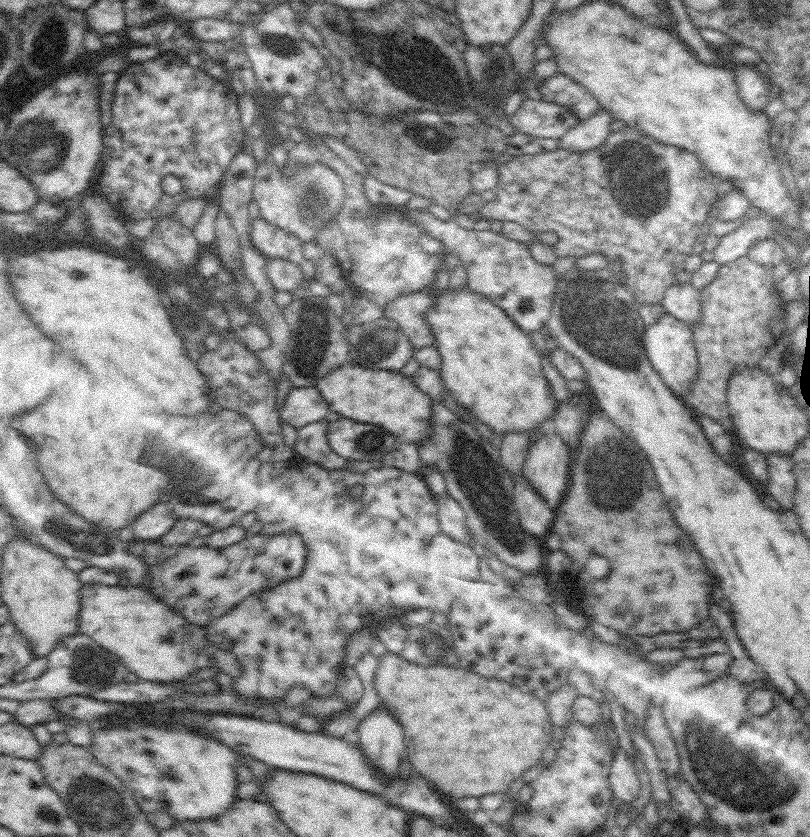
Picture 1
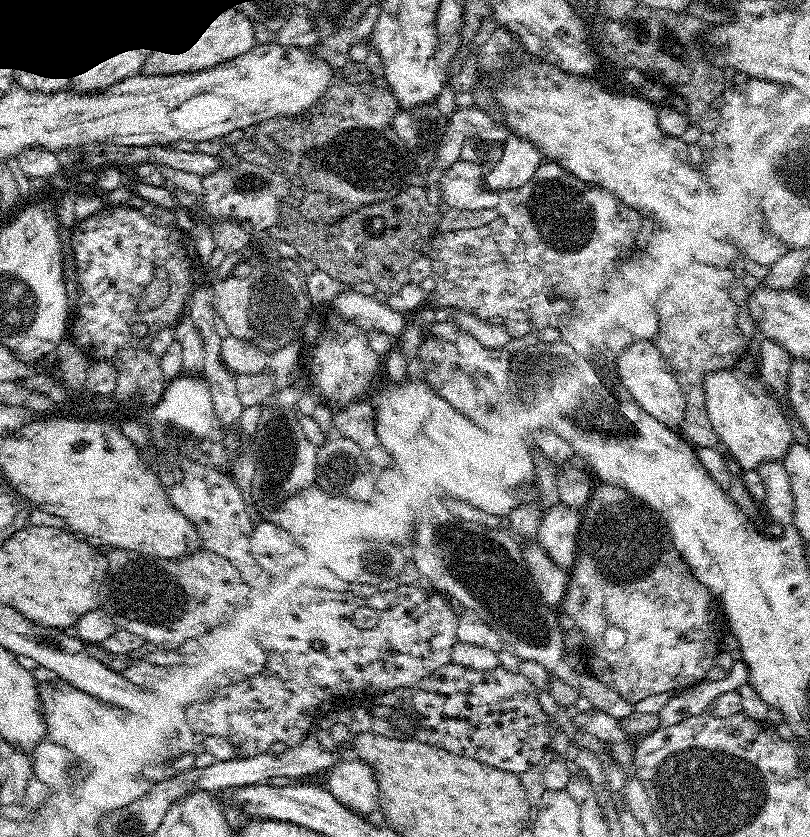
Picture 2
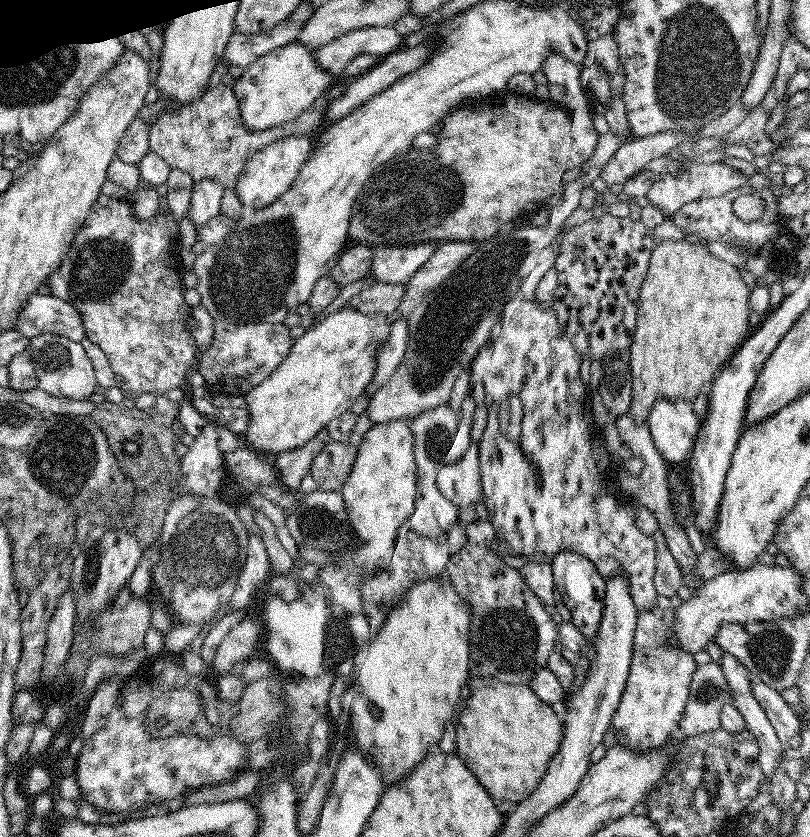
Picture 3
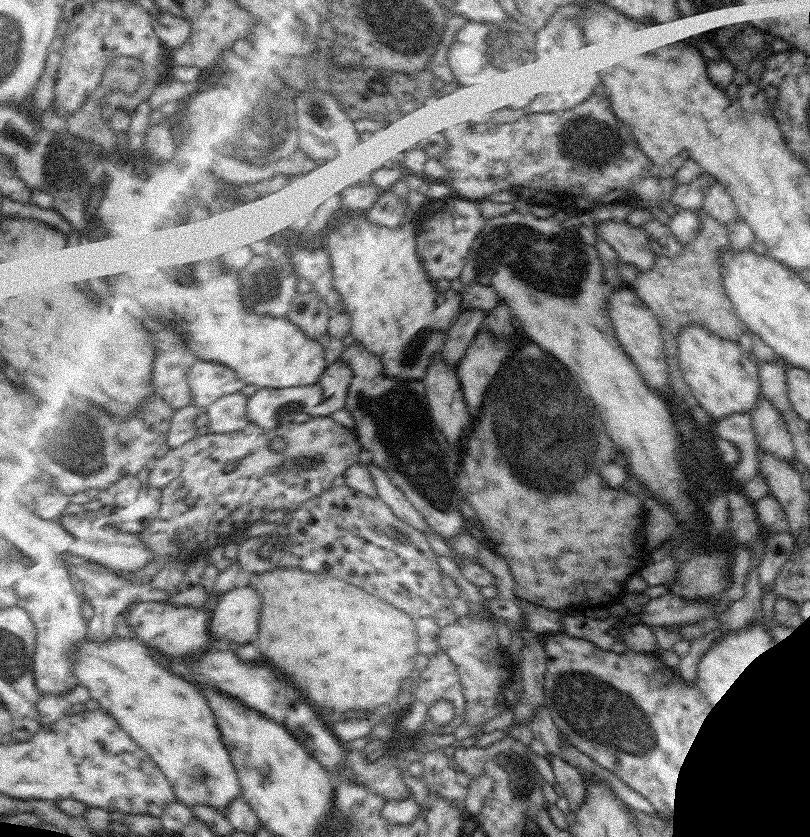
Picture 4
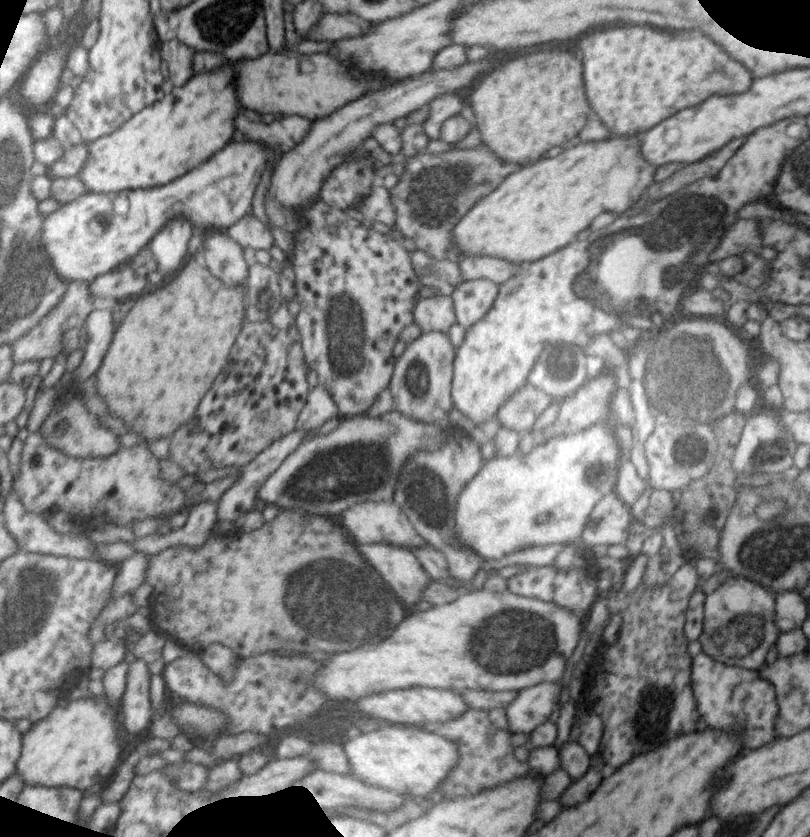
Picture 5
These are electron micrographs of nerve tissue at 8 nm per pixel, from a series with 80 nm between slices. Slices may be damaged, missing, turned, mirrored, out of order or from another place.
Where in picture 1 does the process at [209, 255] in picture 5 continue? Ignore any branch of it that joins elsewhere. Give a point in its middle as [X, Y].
[382, 738]

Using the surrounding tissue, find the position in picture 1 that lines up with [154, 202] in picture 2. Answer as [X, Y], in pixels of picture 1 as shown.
[203, 51]

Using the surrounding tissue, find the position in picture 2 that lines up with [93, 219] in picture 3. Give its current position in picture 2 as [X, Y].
[615, 209]

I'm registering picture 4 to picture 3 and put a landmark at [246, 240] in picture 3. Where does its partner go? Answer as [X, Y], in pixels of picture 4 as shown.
[580, 269]

